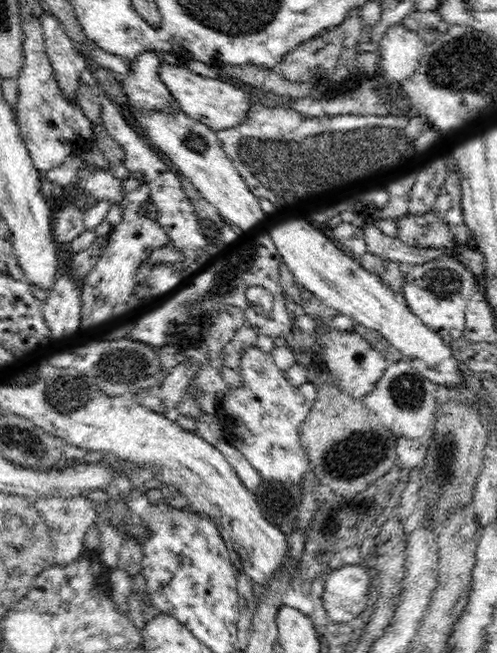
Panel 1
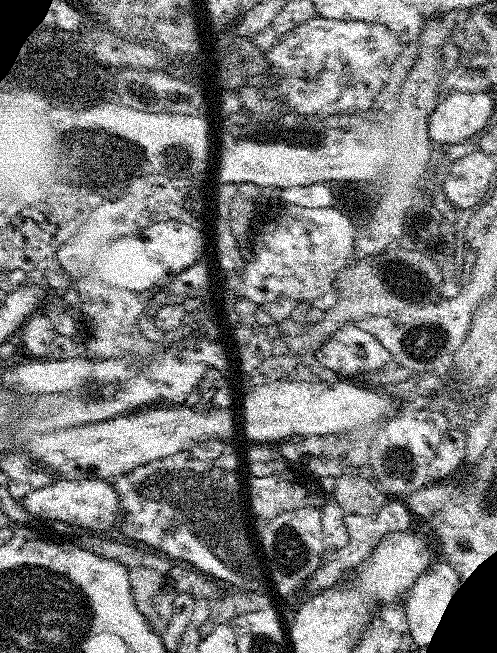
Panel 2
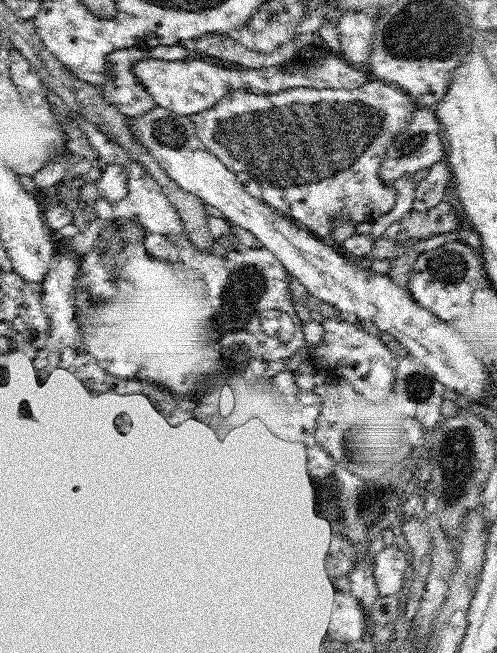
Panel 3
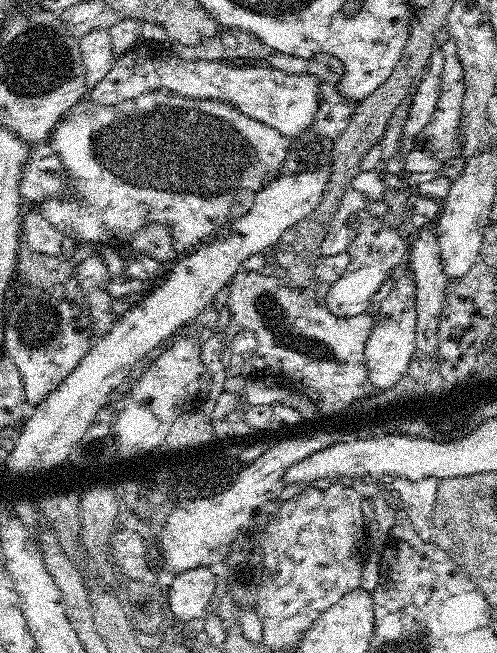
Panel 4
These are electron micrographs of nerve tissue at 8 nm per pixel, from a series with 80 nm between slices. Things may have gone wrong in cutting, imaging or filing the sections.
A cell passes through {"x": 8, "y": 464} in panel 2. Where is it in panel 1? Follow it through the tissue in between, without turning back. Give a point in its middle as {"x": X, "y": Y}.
{"x": 145, "y": 90}

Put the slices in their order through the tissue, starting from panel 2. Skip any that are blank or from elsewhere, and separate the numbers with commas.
2, 1, 3, 4

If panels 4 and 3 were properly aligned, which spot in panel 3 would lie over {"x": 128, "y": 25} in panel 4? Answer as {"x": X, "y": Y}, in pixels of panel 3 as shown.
{"x": 320, "y": 23}

